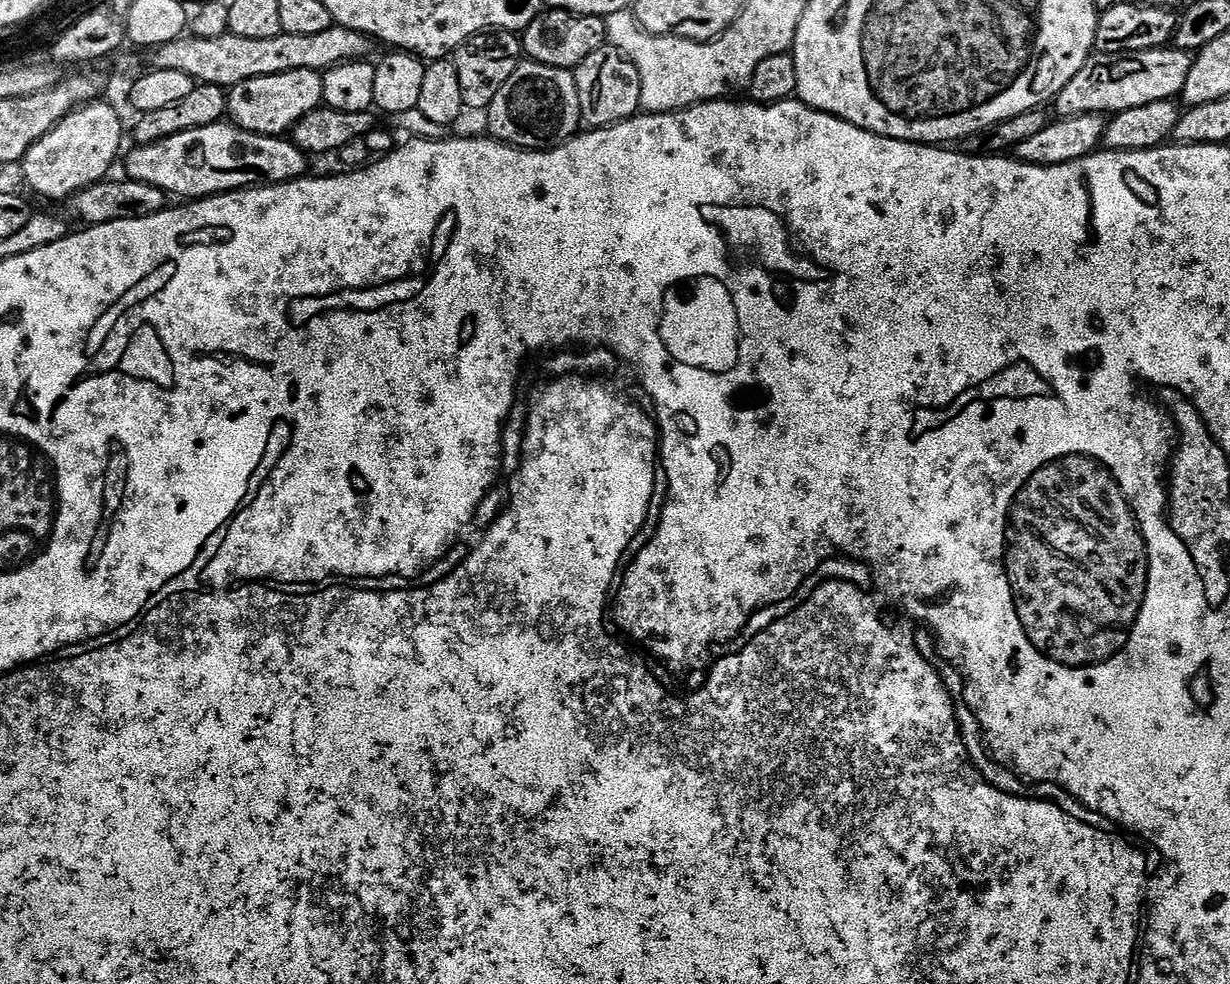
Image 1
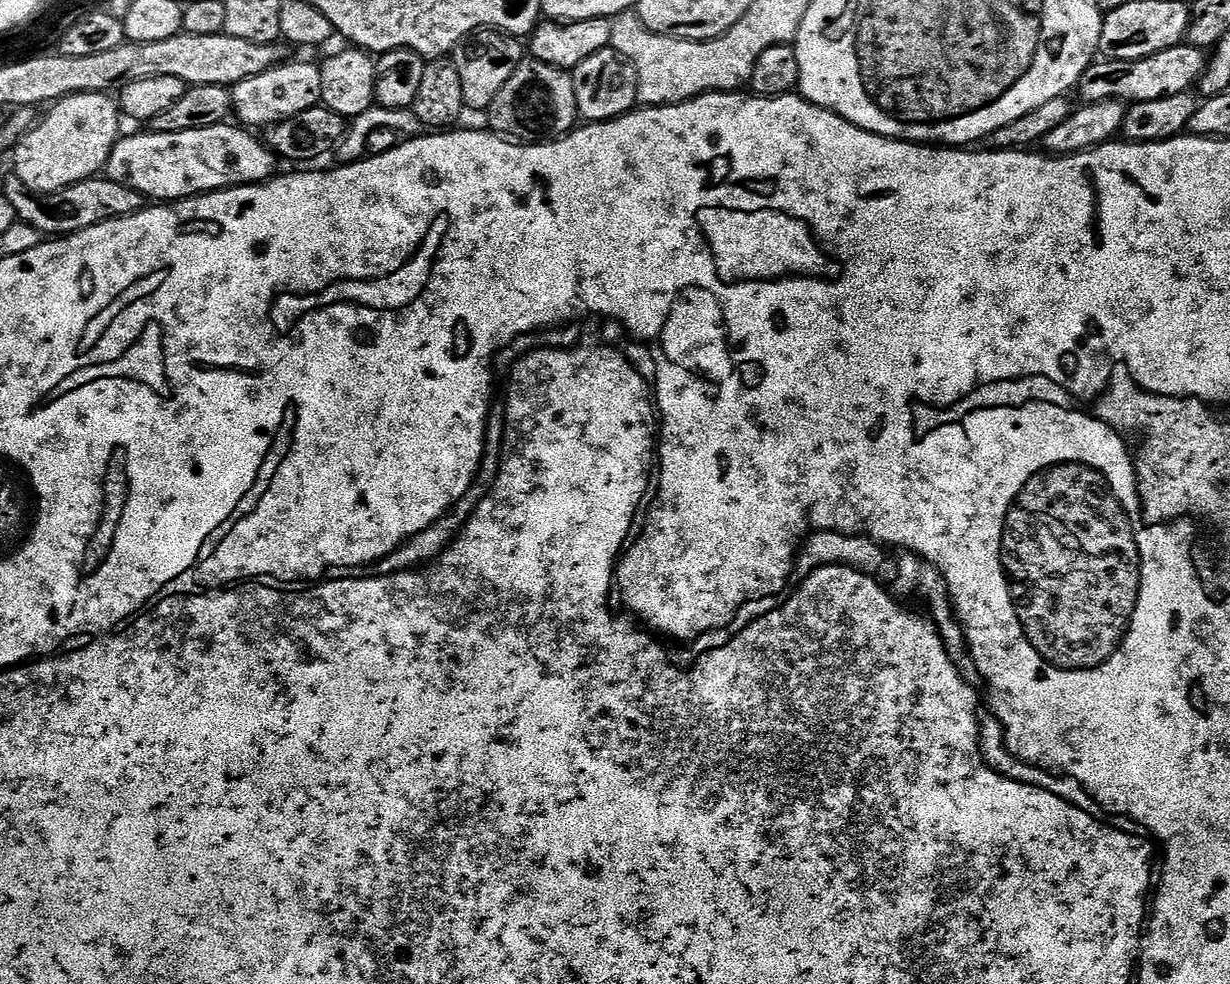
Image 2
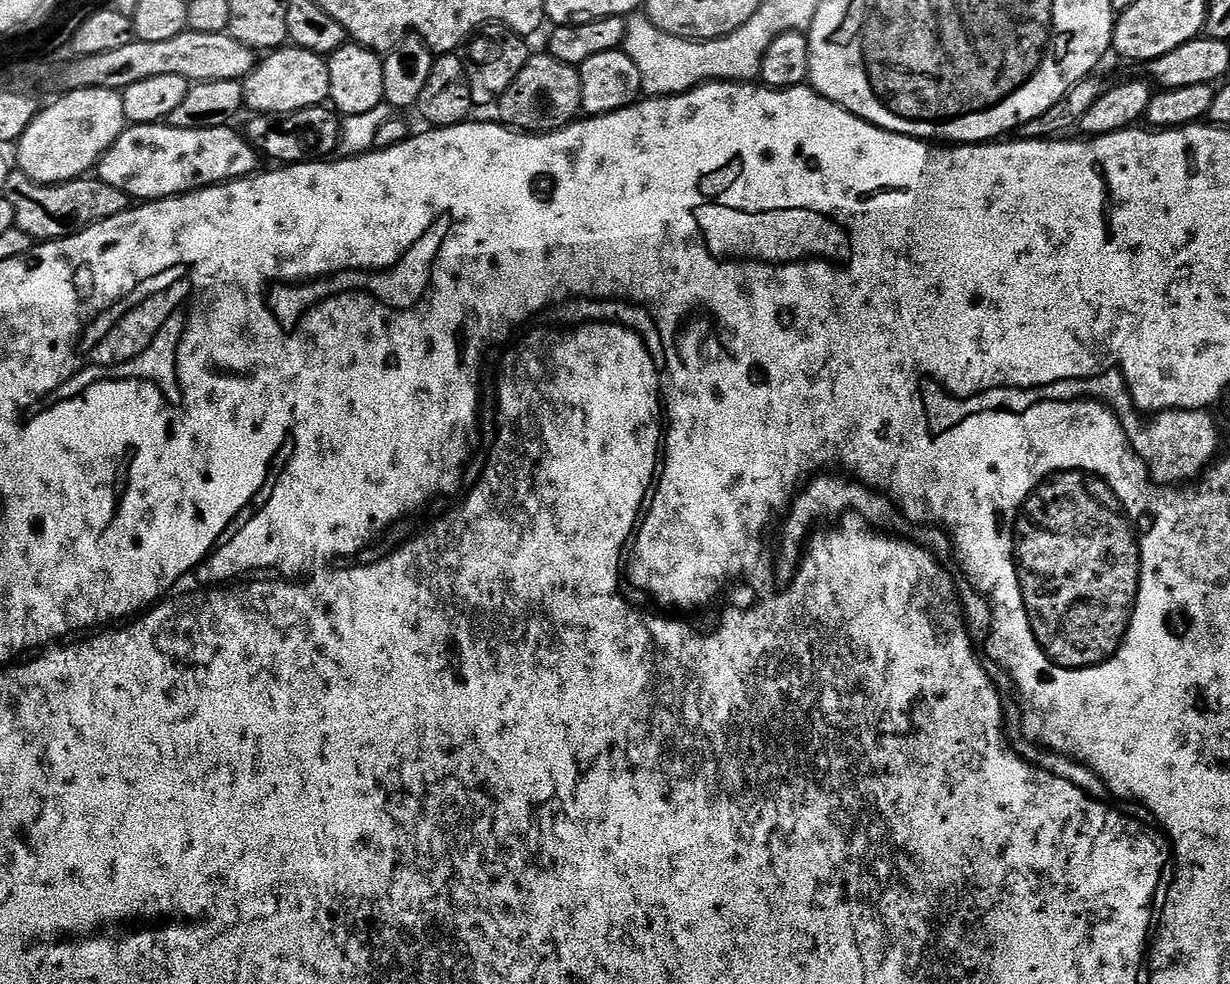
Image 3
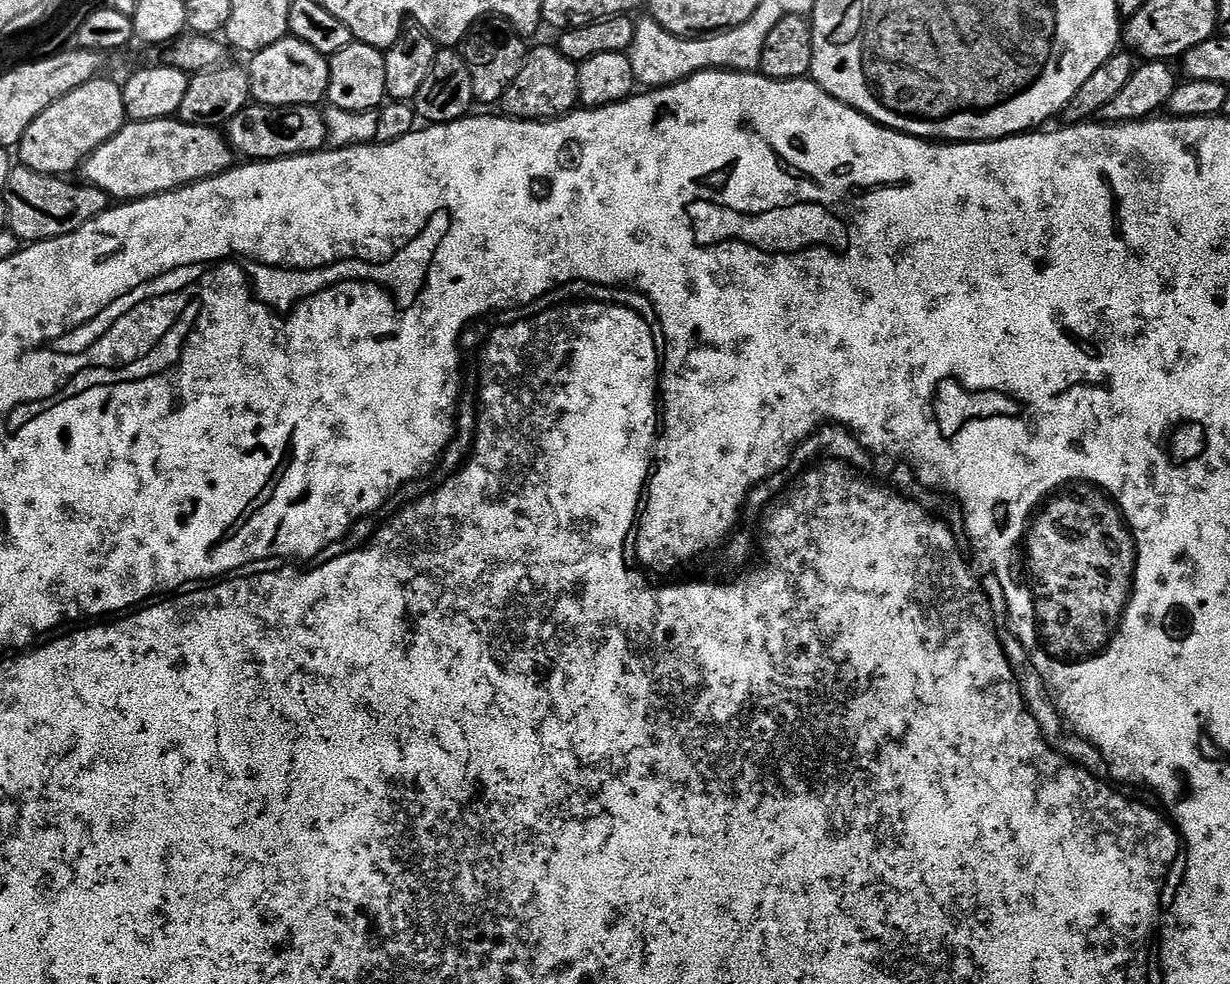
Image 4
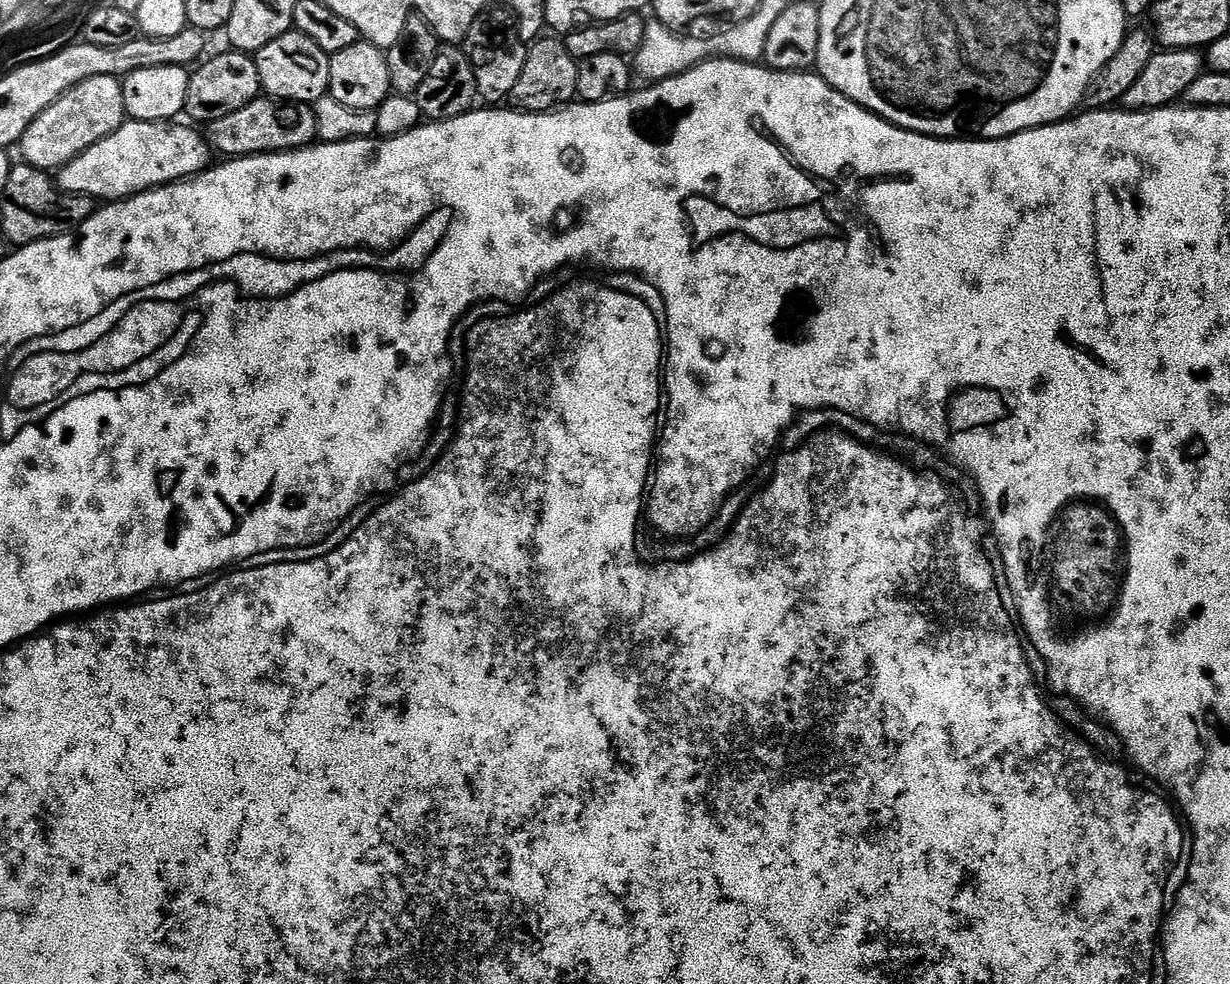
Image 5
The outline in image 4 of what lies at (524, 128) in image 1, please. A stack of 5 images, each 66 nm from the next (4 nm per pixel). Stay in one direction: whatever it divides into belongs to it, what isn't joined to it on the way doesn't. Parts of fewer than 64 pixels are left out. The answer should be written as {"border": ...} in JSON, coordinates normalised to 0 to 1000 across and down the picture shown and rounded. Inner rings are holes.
{"border":[[[442,45],[440,49],[433,48],[426,58],[421,79],[415,83],[405,110],[409,117],[415,118],[417,122],[450,122],[461,118],[471,106],[469,62],[460,59],[454,48],[449,46],[448,49]]]}

